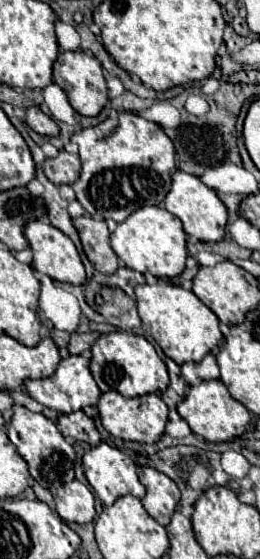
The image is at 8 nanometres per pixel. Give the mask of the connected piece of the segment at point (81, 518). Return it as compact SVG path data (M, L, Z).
M74 479L56 491L56 511L64 521L90 523L96 515L96 497L88 485Z

